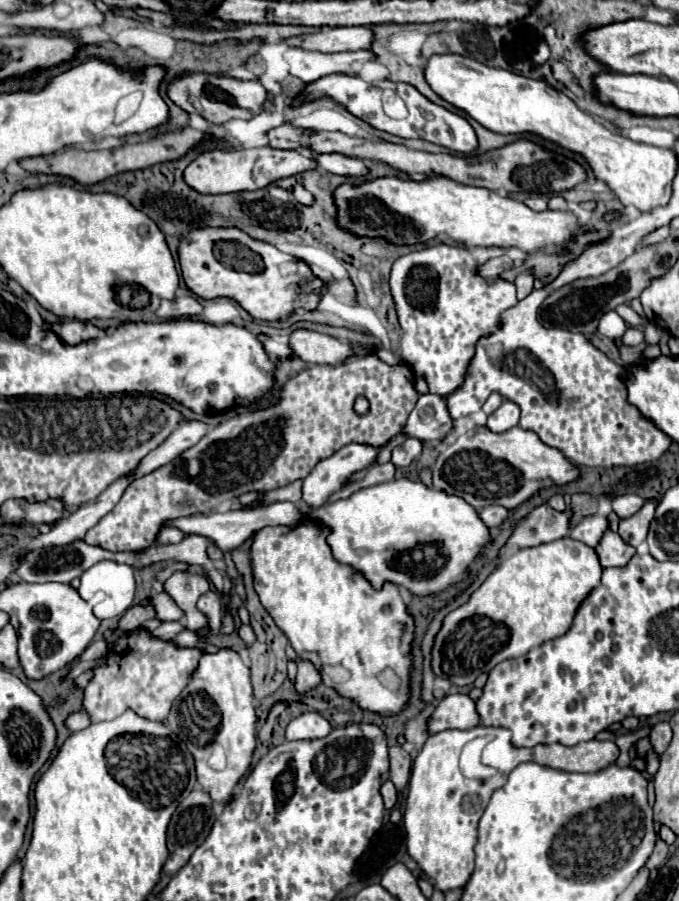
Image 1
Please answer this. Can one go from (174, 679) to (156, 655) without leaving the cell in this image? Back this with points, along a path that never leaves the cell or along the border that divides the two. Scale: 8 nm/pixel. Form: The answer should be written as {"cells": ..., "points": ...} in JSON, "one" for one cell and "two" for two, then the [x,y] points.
{"cells":"one","points":[[168,665]]}

